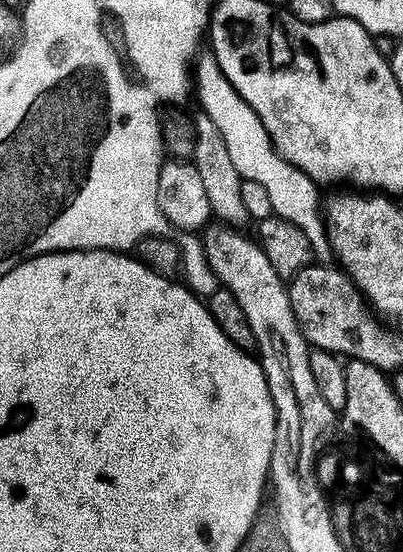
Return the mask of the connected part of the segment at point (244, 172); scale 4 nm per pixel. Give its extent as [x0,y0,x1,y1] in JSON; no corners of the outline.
[193,46,333,261]

